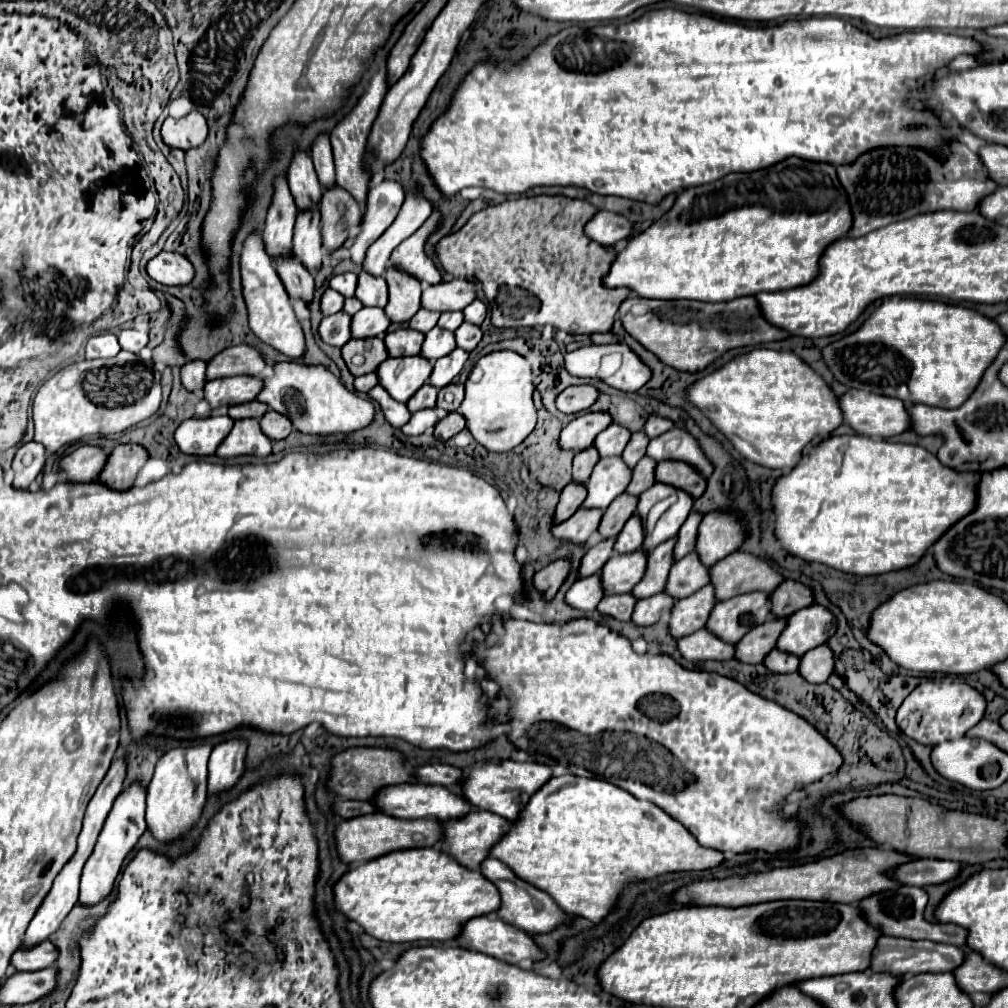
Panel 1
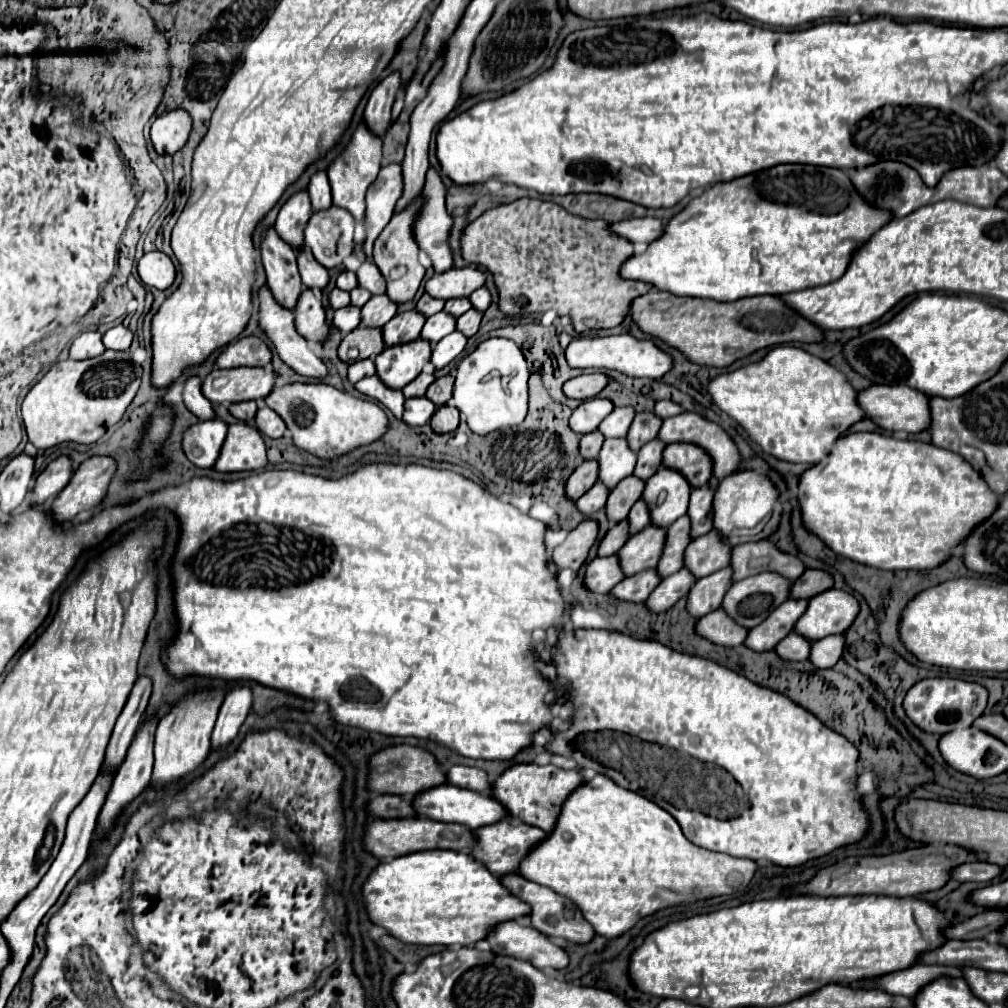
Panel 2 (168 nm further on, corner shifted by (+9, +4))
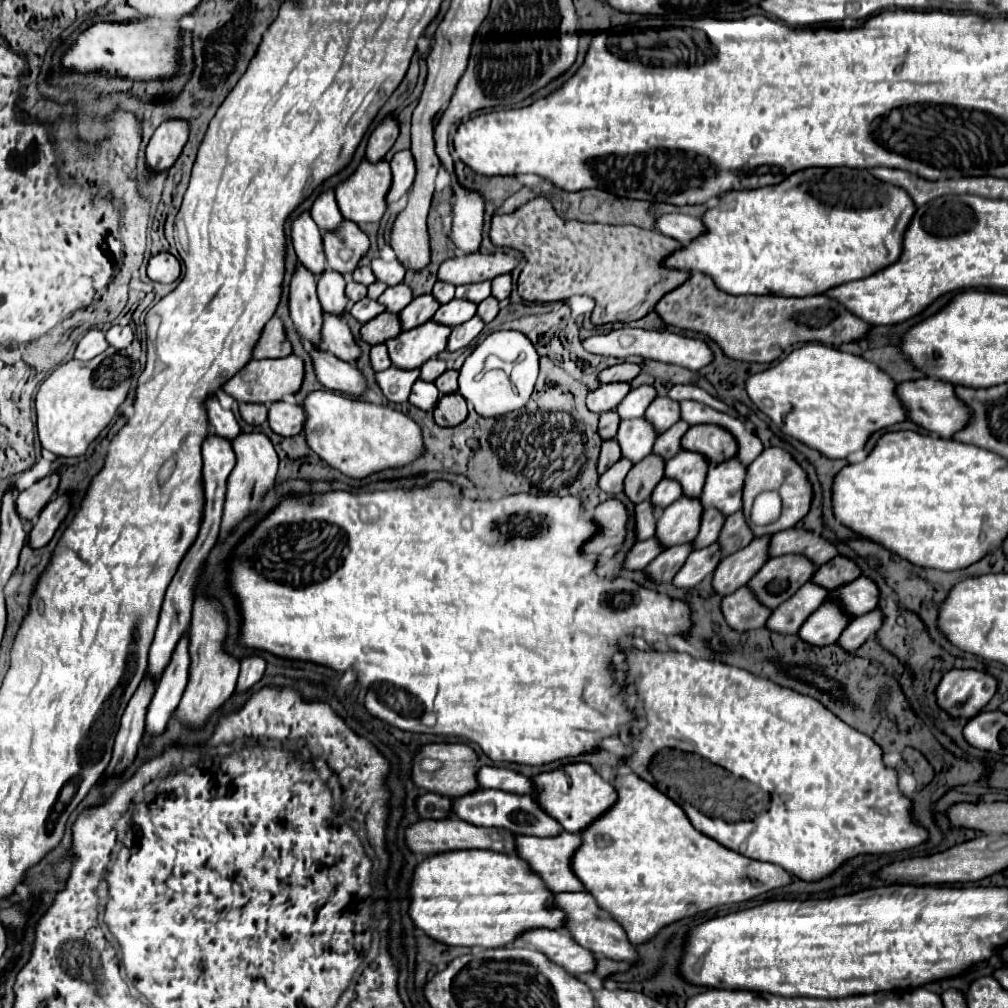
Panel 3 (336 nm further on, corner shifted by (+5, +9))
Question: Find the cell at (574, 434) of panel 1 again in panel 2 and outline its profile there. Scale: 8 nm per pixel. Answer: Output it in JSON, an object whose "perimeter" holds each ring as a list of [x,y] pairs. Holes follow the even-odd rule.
{"perimeter":[[[592,398],[592,400],[584,400],[584,402],[586,404],[580,404],[570,418],[570,426],[578,434],[594,432],[598,428],[598,424],[614,410],[614,404],[608,398]]]}

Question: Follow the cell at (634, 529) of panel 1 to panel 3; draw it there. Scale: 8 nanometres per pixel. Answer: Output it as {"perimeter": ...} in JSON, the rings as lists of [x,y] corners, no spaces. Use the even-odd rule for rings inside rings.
{"perimeter":[[[662,479],[662,481],[658,483],[658,487],[652,491],[650,501],[652,501],[654,507],[658,507],[658,509],[666,509],[670,503],[678,501],[680,497],[682,497],[682,489],[680,489],[680,485],[678,485],[676,481],[672,481],[672,479]]]}

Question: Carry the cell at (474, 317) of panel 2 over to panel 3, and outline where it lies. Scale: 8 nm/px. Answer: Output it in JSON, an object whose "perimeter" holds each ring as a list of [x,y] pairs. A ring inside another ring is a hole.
{"perimeter":[[[488,297],[486,301],[478,303],[476,315],[478,315],[484,323],[490,323],[490,321],[496,317],[496,313],[498,313],[498,301],[496,301],[494,297]]]}

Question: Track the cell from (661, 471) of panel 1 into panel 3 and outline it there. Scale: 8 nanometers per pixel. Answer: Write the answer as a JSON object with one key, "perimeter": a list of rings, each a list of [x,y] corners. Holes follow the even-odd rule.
{"perimeter":[[[696,425],[684,433],[682,449],[700,453],[710,465],[718,465],[736,455],[736,441],[726,429],[716,425]]]}

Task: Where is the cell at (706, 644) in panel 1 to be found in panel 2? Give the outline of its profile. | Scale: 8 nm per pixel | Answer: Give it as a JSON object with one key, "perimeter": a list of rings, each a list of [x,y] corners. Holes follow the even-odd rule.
{"perimeter":[[[722,608],[702,616],[696,626],[698,634],[706,634],[710,642],[718,642],[722,646],[740,646],[748,636],[748,628],[736,624]]]}

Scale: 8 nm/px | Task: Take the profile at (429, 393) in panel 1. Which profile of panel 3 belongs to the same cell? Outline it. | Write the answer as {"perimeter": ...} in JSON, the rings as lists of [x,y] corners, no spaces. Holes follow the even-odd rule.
{"perimeter":[[[430,359],[430,361],[426,361],[426,363],[420,367],[420,379],[432,383],[432,381],[438,379],[444,371],[446,371],[446,363],[444,363],[444,361],[440,361],[440,359]]]}

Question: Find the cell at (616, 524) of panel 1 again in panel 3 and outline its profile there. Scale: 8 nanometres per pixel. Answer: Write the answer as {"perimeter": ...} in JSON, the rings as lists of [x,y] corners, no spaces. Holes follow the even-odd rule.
{"perimeter":[[[648,455],[628,471],[624,481],[624,493],[634,505],[638,505],[650,497],[650,493],[654,491],[662,477],[664,461],[658,455]]]}

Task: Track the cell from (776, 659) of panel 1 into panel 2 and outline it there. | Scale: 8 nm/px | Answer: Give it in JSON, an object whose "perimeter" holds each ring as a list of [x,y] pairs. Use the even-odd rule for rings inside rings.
{"perimeter":[[[790,632],[778,646],[778,654],[782,654],[782,658],[790,658],[790,660],[806,660],[810,656],[810,646],[812,646],[812,640],[796,634],[796,632]]]}

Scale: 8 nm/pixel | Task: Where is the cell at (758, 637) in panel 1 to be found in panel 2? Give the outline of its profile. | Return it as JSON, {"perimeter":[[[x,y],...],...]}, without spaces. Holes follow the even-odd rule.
{"perimeter":[[[786,600],[762,624],[750,630],[744,644],[754,646],[754,650],[772,650],[782,638],[786,638],[794,630],[794,624],[806,612],[806,608],[808,600]]]}

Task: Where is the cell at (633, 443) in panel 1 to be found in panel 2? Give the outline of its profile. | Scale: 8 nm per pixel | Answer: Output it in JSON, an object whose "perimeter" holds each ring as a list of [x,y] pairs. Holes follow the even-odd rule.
{"perimeter":[[[638,412],[628,430],[630,448],[638,452],[646,442],[650,442],[658,436],[660,426],[662,426],[662,418],[656,416],[654,412]]]}

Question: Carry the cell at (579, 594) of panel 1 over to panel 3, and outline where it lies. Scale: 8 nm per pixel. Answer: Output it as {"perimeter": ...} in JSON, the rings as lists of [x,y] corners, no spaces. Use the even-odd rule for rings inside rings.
{"perimeter":[[[652,537],[652,539],[646,539],[646,541],[640,541],[636,543],[624,557],[622,561],[622,567],[628,569],[628,571],[638,571],[638,569],[644,569],[658,553],[662,553],[662,547],[660,543]]]}

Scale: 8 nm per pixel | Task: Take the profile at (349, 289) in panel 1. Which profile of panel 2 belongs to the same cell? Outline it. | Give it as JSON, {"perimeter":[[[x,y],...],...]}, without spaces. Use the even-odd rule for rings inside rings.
{"perimeter":[[[346,270],[346,272],[342,272],[342,274],[338,276],[336,286],[342,288],[342,290],[354,290],[354,288],[358,286],[358,278],[356,278],[354,272],[348,272],[348,270]]]}

